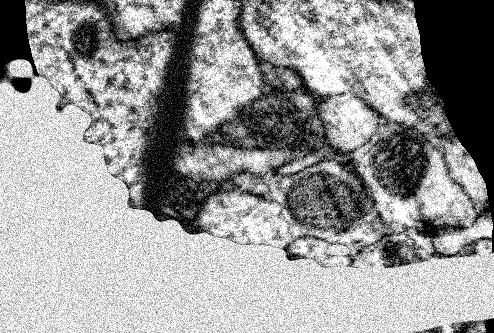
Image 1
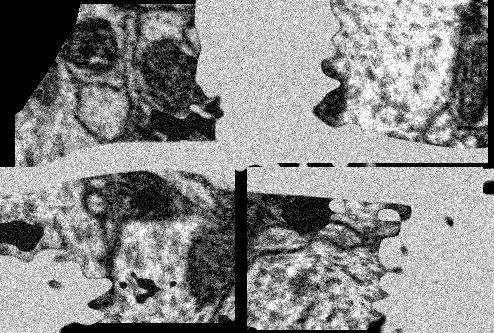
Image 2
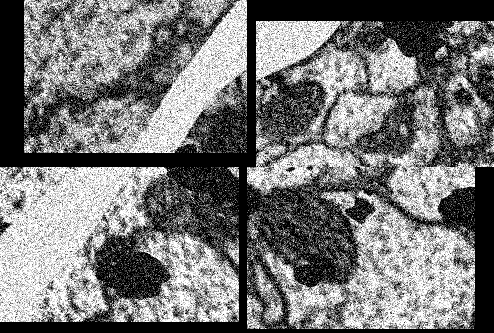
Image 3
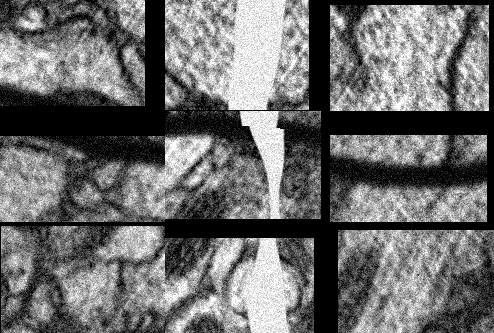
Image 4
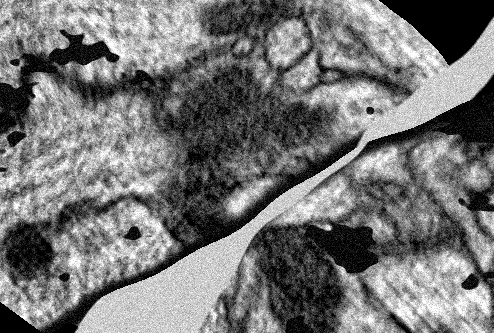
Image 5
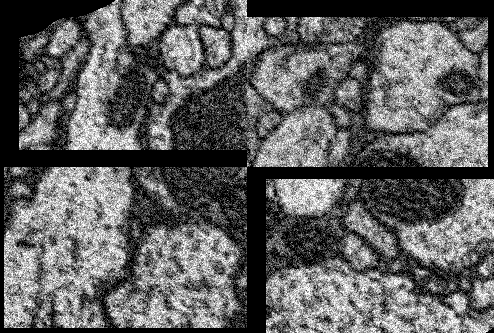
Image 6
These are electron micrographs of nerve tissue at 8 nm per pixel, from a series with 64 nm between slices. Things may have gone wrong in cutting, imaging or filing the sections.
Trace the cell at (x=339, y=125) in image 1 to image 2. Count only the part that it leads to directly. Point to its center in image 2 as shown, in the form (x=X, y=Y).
(x=105, y=109)

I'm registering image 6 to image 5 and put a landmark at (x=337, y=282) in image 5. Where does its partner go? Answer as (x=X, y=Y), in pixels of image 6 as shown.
(x=389, y=153)

